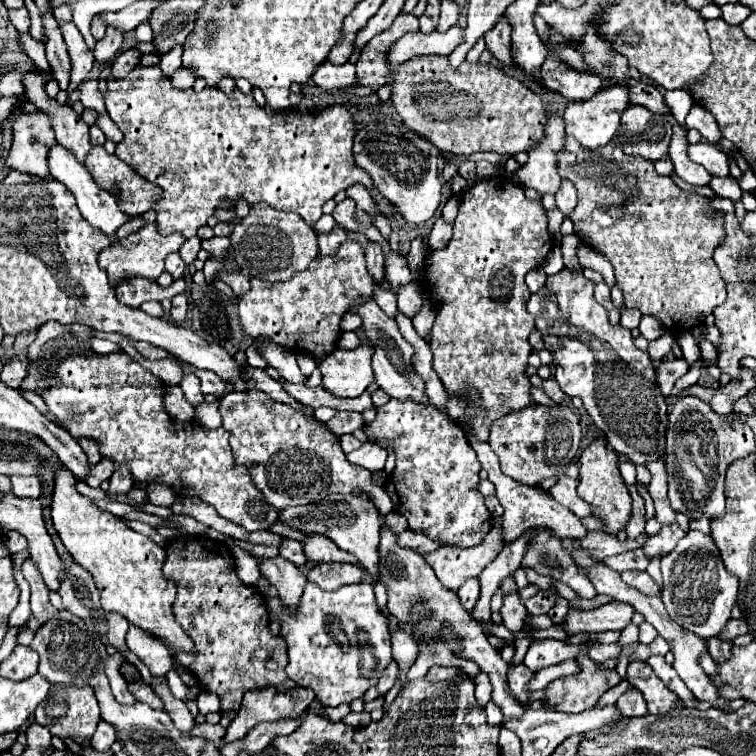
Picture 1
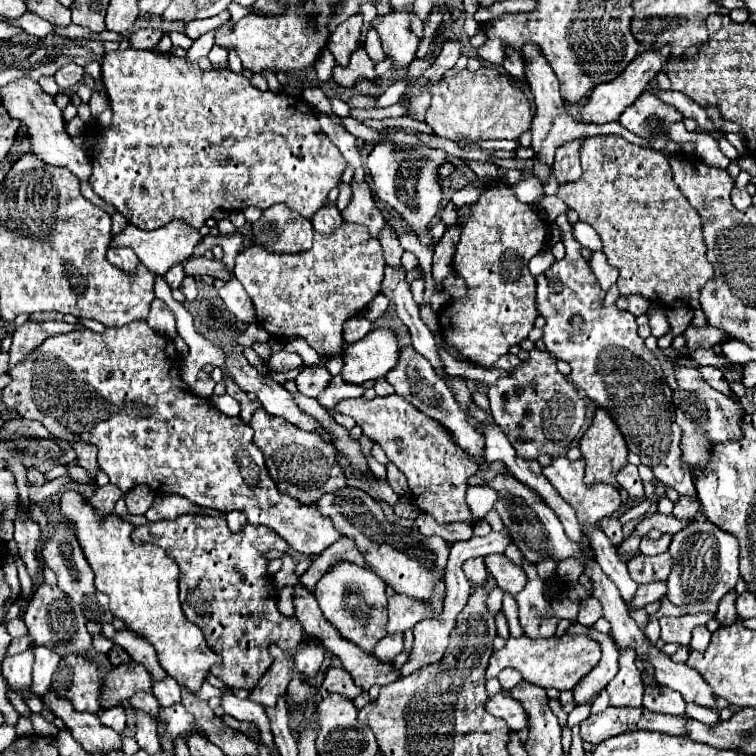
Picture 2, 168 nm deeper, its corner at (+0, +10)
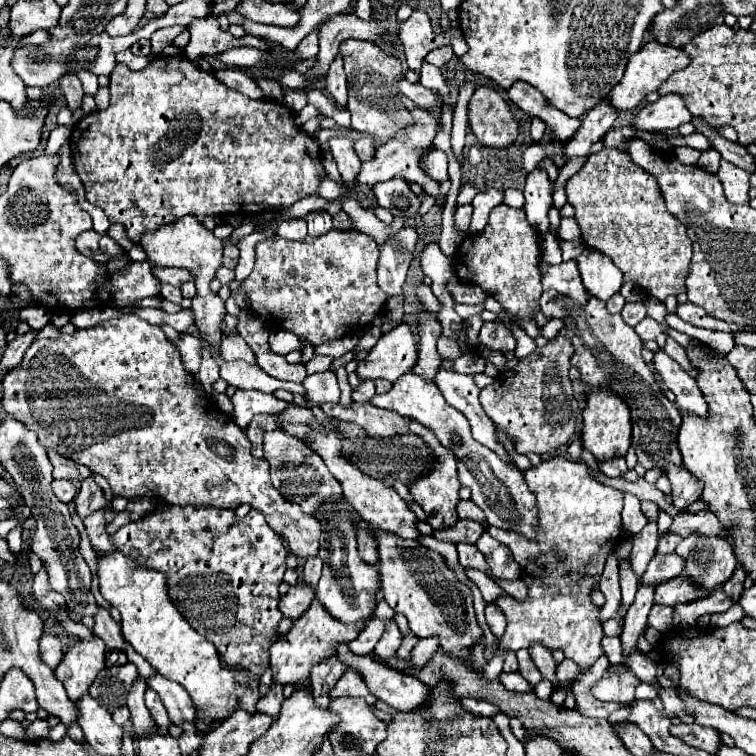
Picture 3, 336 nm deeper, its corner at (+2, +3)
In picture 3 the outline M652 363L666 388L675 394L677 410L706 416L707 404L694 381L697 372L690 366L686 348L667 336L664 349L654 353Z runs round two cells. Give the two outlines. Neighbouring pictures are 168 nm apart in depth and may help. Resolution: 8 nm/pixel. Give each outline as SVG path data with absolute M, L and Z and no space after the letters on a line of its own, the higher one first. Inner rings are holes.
M667 336L664 350L665 353L667 353L667 356L674 359L681 367L684 367L685 372L690 373L691 377L695 378L697 376L697 372L690 366L690 361L688 356L686 356L686 348L677 343L677 340L675 340L674 337Z
M659 349L654 353L652 363L666 388L675 394L674 405L677 410L706 416L708 410L706 401L694 377L685 372L684 367L667 356L664 349Z

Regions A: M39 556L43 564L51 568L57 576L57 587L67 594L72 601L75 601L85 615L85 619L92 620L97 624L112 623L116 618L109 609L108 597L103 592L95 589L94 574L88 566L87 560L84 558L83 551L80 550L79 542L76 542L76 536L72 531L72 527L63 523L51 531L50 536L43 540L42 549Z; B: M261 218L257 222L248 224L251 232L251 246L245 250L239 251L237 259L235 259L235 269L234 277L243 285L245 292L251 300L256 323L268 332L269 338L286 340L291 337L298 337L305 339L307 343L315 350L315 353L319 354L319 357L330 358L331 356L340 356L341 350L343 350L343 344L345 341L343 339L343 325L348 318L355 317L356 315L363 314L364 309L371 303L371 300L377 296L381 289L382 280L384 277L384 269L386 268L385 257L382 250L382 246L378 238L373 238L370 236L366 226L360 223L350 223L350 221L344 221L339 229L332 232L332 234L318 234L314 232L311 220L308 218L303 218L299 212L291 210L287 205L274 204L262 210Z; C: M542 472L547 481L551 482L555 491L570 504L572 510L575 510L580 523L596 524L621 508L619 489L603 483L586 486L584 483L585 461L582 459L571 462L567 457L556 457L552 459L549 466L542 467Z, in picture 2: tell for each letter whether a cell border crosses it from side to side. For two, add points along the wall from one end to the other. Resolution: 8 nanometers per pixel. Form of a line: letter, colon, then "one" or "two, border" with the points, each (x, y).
A: one
B: two, border (315, 233), (310, 248), (298, 253), (272, 253), (262, 245), (252, 245)
C: one

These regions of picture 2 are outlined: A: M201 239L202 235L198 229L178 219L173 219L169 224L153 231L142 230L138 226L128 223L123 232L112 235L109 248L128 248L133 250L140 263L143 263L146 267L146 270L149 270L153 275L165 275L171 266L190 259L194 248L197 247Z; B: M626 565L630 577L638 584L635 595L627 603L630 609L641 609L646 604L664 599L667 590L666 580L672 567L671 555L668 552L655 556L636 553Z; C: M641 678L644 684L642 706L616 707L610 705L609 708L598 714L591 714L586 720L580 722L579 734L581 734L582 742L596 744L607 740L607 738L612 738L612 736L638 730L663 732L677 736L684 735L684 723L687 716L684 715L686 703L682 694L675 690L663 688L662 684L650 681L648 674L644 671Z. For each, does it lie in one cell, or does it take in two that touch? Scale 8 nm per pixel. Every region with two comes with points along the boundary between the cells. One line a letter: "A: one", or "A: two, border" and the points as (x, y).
A: one
B: two, border (665, 582), (651, 581), (638, 585)
C: two, border (642, 707), (657, 712), (683, 715)

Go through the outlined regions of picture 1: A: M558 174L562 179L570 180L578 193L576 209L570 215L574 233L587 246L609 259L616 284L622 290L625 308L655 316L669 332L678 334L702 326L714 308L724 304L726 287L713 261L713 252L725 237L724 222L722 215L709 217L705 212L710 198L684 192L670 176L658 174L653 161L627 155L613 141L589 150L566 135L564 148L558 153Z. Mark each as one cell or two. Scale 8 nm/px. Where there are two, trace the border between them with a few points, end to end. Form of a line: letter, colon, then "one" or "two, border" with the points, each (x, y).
A: one

